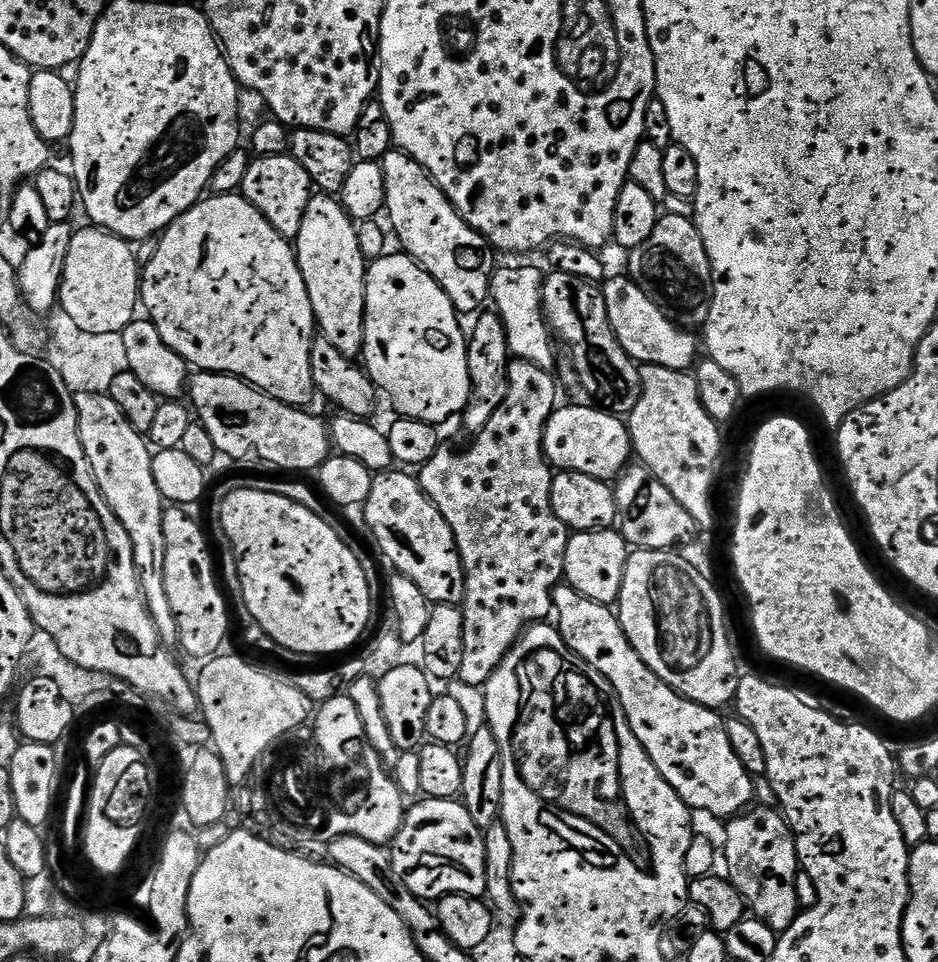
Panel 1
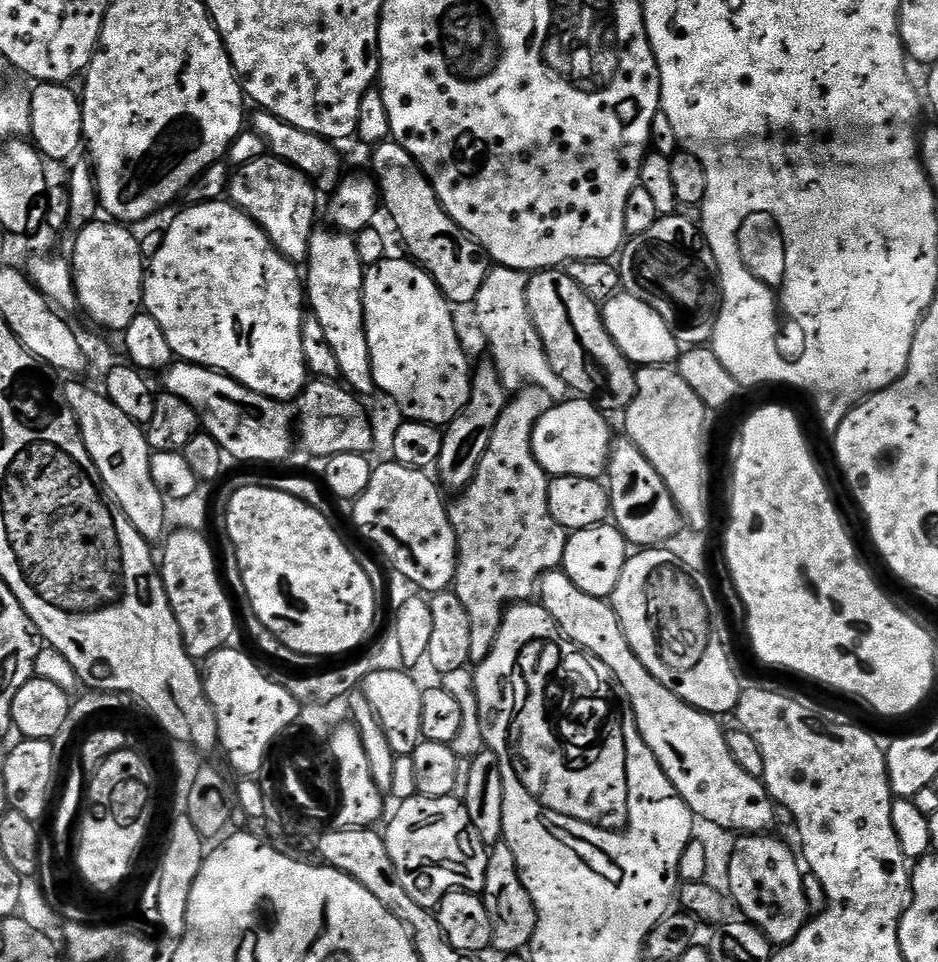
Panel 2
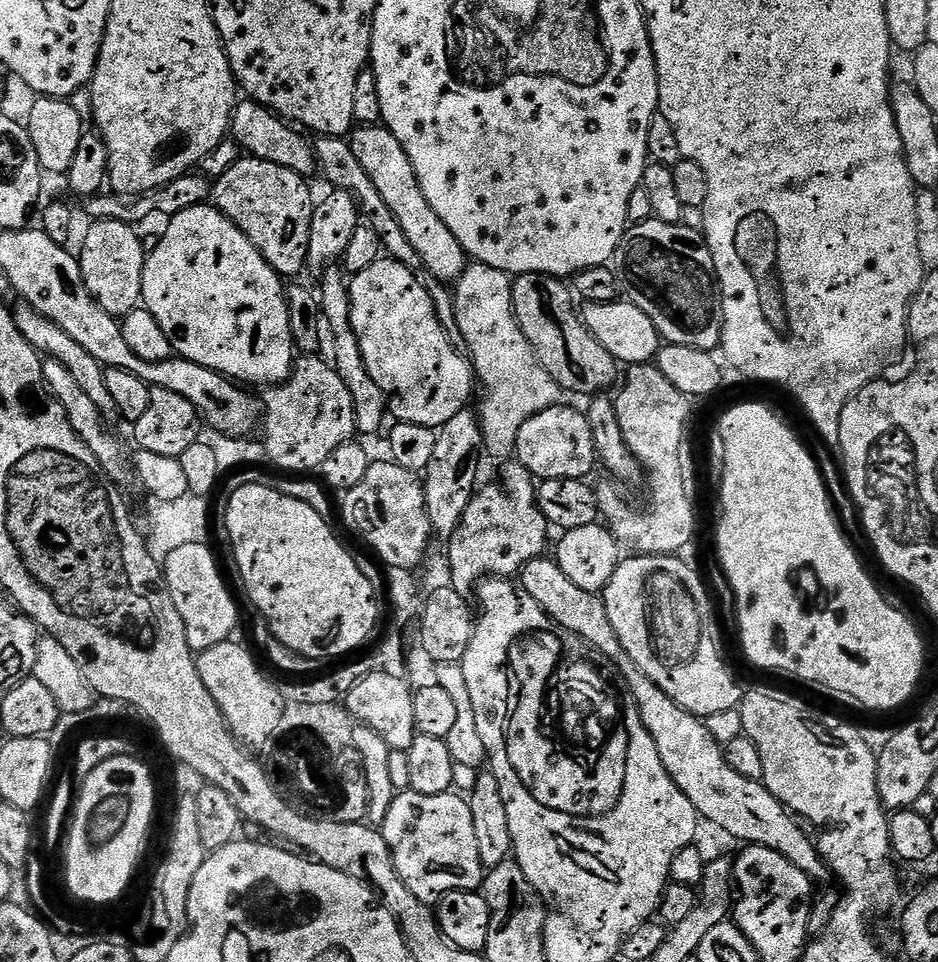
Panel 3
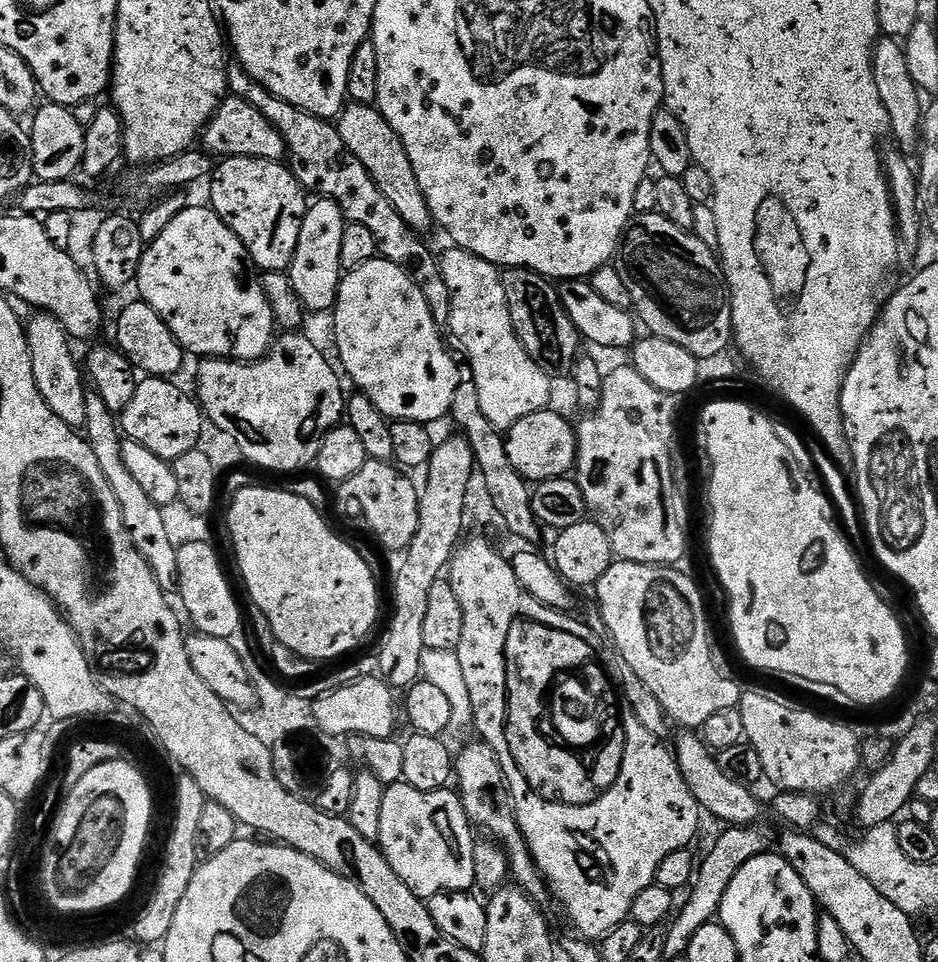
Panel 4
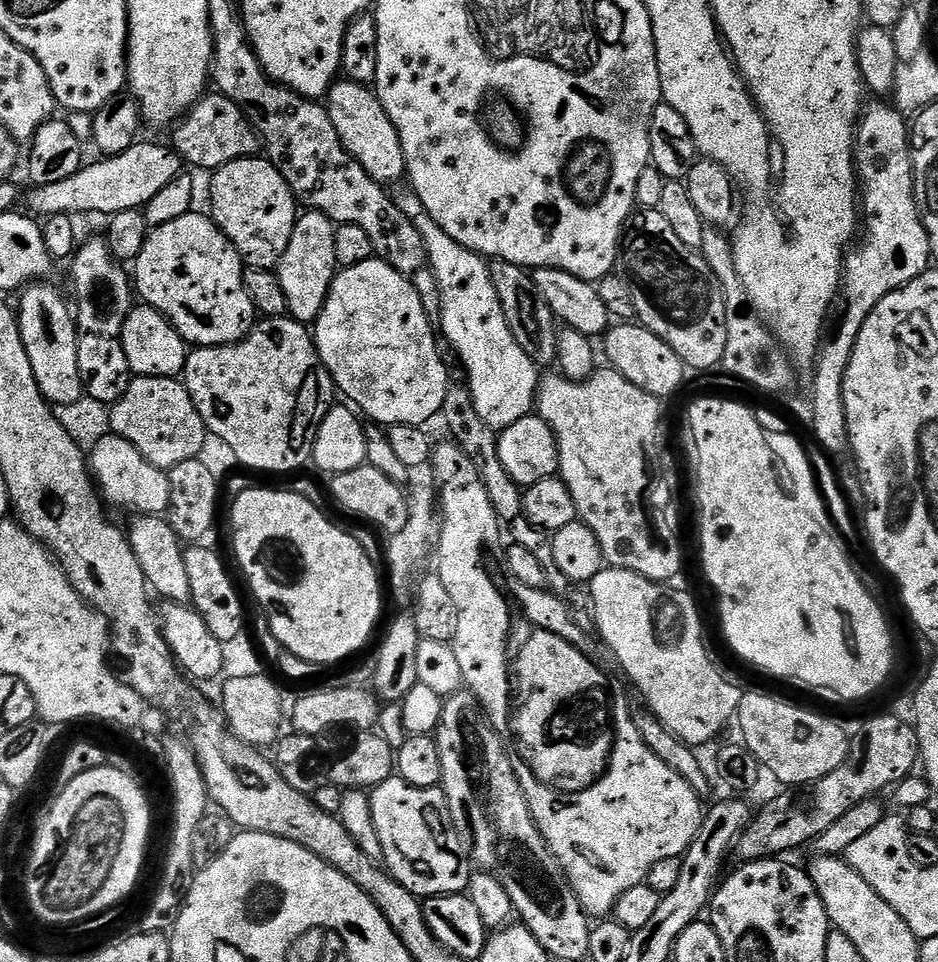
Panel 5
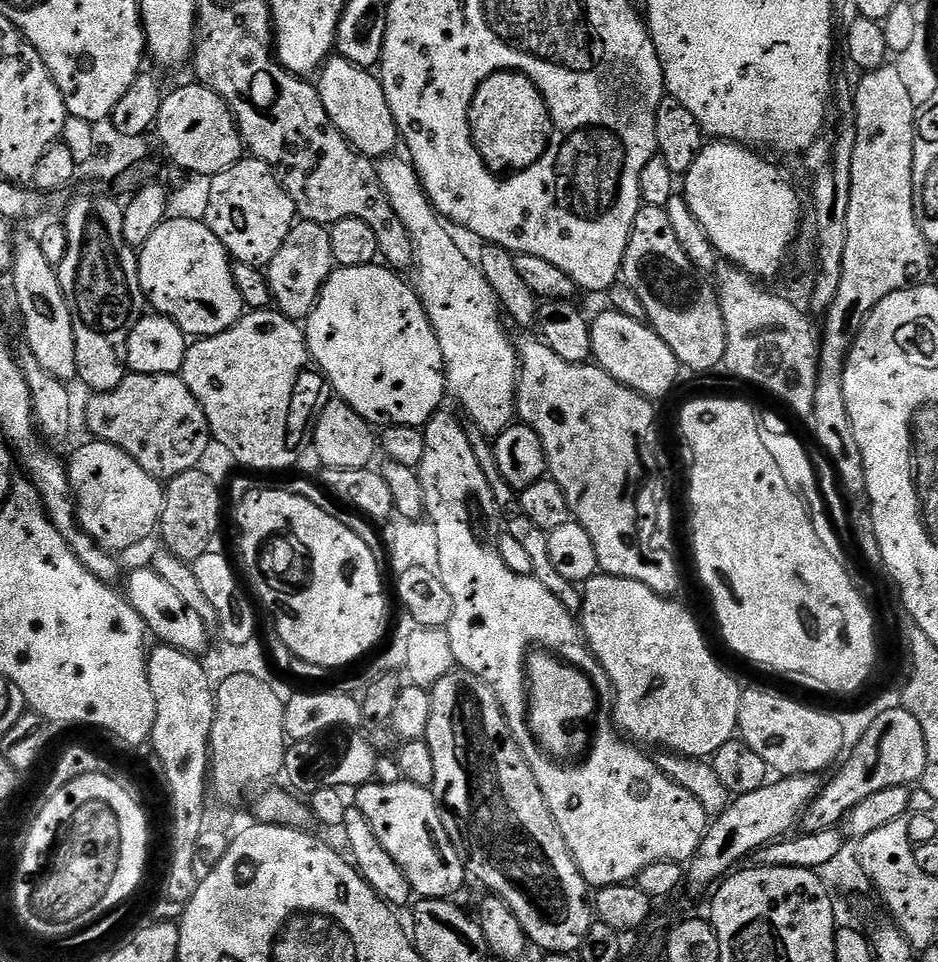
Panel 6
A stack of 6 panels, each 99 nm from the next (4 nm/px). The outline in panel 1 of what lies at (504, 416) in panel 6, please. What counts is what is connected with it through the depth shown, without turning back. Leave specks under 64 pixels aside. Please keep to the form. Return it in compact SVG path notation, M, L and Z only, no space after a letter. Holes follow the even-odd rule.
M500 268L492 274L491 303L506 326L509 353L517 360L525 360L542 370L552 372L557 367L558 355L552 349L554 336L544 314L545 273L536 268Z

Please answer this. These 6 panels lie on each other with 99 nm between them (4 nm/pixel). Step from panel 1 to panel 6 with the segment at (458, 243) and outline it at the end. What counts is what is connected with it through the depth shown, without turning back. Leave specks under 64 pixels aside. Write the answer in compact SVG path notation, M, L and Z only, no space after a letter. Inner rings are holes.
M333 54L325 60L315 86L322 98L322 106L326 106L326 114L330 114L330 122L356 151L373 158L391 156L397 151L401 143L400 132L396 128L394 114L390 114L390 102L386 102L379 75Z

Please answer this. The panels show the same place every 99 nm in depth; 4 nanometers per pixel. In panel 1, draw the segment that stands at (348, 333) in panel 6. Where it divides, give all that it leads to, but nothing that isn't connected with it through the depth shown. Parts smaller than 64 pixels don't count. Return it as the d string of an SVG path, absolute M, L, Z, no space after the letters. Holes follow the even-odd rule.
M385 254L382 258L371 261L367 265L368 276L364 279L366 282L366 306L364 307L364 350L362 353L362 364L366 369L368 376L372 379L373 384L381 393L384 392L392 399L392 404L397 408L400 416L409 416L415 420L421 420L427 424L435 424L444 426L451 416L459 417L468 399L472 393L472 383L470 382L470 366L468 365L468 336L460 329L461 317L458 315L455 306L450 302L450 298L446 294L446 290L442 290L442 286L438 286L438 282L434 282L434 278L421 264L416 263L411 256L407 254L399 254L400 256L392 256L393 254Z

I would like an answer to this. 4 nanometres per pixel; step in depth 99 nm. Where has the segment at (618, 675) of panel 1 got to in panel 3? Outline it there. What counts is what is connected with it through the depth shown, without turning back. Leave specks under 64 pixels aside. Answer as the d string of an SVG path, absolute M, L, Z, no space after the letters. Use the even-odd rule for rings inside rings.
M541 558L532 560L518 576L519 587L523 588L542 610L558 626L566 626L578 638L585 640L591 648L596 648L610 664L620 670L623 683L636 700L642 722L654 738L654 746L658 746L658 754L666 766L666 770L674 778L676 785L690 798L697 813L704 816L716 828L721 828L728 836L736 840L744 840L745 845L761 844L786 858L786 862L794 862L802 874L806 874L813 882L829 879L830 873L820 852L816 849L816 841L807 836L800 827L801 821L785 808L768 787L759 780L742 778L735 770L726 766L726 758L721 741L712 737L705 721L698 716L691 716L682 706L678 706L666 693L632 661L626 654L618 634L614 634L614 626L610 626L610 614L606 614L603 599L595 592L582 590L582 586L574 586L566 574L557 566L555 559Z

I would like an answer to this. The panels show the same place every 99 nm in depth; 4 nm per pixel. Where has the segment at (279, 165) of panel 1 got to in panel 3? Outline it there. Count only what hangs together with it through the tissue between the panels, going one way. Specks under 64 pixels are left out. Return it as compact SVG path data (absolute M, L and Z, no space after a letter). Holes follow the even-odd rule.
M241 158L226 174L215 177L211 199L214 207L226 217L270 262L270 266L282 278L296 276L308 263L310 222L314 207L314 195L308 189L309 181L286 170L286 166L274 166L255 158Z

